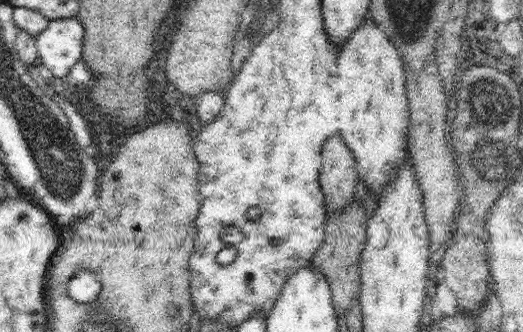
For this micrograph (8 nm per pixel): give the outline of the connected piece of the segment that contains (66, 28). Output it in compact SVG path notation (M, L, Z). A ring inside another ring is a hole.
M76 17L51 20L47 29L36 38L38 62L50 69L55 77L66 77L71 67L81 60L84 31L81 20Z

